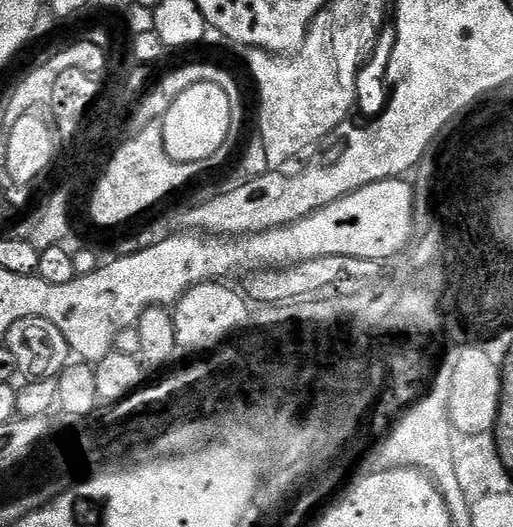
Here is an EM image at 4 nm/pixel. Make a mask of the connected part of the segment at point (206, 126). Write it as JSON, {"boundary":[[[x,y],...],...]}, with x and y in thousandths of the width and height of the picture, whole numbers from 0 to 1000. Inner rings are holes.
{"boundary":[[[378,159],[378,167],[363,167],[339,197],[320,214],[316,237],[320,243],[320,271],[324,288],[331,304],[349,307],[405,307],[413,298],[435,281],[437,269],[446,268],[444,252],[448,250],[448,188],[441,184],[441,175],[433,167],[423,167],[419,159]]]}

